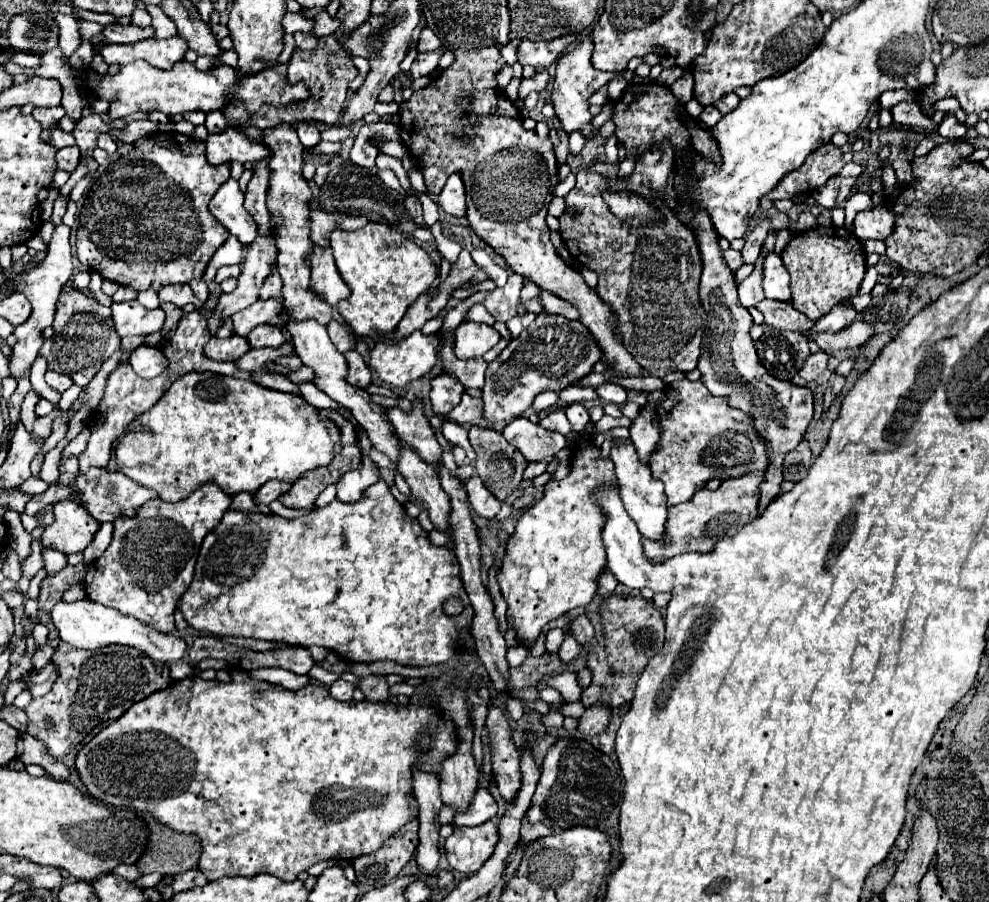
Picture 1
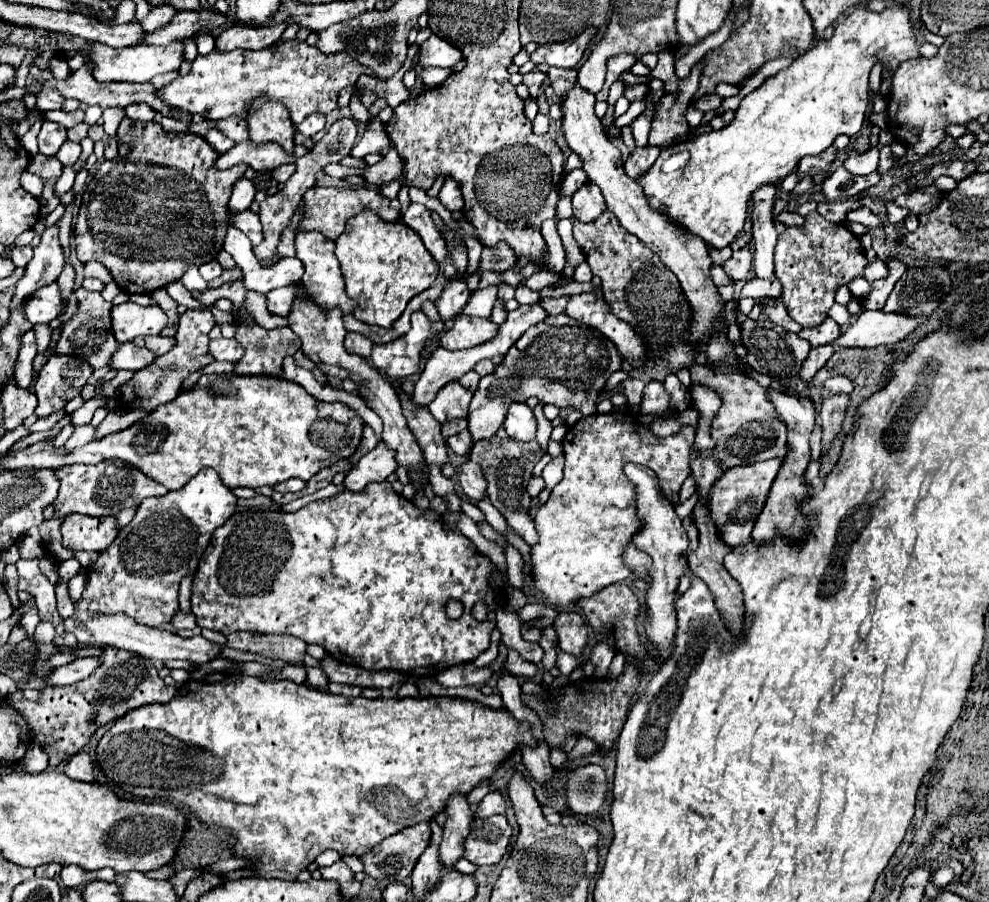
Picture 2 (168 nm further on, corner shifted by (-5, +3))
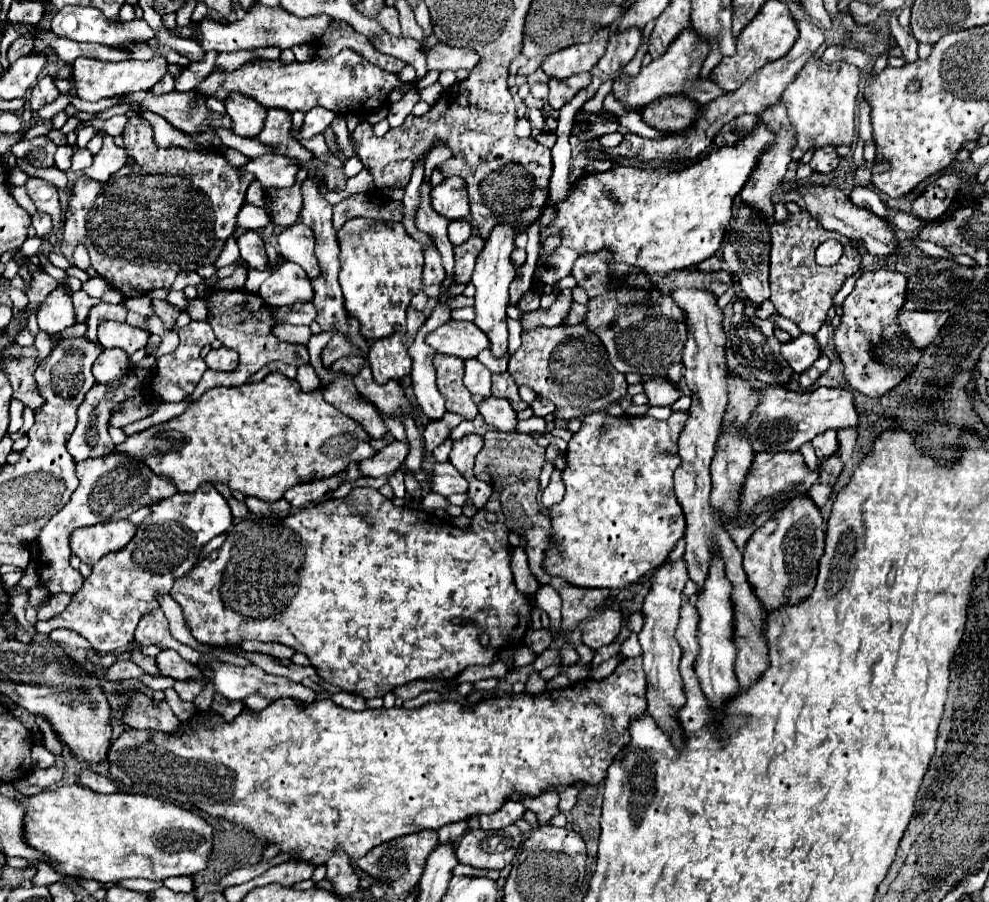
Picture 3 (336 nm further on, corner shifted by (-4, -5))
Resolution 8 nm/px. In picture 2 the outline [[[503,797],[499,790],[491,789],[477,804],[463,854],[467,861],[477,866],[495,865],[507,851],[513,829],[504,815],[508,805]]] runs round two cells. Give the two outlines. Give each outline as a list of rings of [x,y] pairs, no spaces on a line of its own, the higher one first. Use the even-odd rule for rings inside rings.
[[[491,789],[483,800],[477,804],[476,818],[487,818],[493,815],[504,815],[506,813],[506,800],[499,790]]]
[[[505,815],[473,818],[473,822],[471,822],[470,826],[470,833],[464,841],[463,857],[477,866],[489,866],[499,863],[503,855],[505,855],[505,851],[507,851],[507,845],[510,843],[511,835],[513,835],[513,829],[511,828]]]

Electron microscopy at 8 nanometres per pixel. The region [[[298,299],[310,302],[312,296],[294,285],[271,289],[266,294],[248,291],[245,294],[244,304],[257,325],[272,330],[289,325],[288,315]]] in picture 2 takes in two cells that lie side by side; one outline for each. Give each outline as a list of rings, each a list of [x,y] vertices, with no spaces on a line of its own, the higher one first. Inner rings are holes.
[[[296,285],[271,289],[264,294],[264,297],[266,297],[266,305],[269,312],[282,317],[290,315],[292,308],[295,307],[296,300],[312,301],[312,296],[301,290],[301,288],[297,288]]]
[[[248,291],[245,294],[244,304],[249,315],[253,317],[257,325],[264,329],[272,330],[284,328],[289,325],[288,317],[273,315],[267,309],[266,297],[256,291]]]

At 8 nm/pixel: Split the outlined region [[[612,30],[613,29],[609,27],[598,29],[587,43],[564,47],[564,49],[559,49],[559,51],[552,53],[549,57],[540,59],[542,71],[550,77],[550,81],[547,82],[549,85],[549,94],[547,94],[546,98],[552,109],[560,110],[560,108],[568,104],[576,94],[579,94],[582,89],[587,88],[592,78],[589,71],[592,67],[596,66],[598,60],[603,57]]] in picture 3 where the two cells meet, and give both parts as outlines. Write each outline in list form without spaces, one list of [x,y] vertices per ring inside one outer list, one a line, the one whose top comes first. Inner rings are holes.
[[[609,27],[598,29],[587,43],[564,47],[549,57],[540,59],[542,71],[556,80],[589,72],[603,57],[612,30]]]
[[[589,72],[572,75],[564,80],[550,78],[550,81],[547,82],[549,85],[549,94],[546,96],[550,107],[555,110],[563,108],[576,94],[579,94],[582,89],[587,88],[591,78],[592,75]]]

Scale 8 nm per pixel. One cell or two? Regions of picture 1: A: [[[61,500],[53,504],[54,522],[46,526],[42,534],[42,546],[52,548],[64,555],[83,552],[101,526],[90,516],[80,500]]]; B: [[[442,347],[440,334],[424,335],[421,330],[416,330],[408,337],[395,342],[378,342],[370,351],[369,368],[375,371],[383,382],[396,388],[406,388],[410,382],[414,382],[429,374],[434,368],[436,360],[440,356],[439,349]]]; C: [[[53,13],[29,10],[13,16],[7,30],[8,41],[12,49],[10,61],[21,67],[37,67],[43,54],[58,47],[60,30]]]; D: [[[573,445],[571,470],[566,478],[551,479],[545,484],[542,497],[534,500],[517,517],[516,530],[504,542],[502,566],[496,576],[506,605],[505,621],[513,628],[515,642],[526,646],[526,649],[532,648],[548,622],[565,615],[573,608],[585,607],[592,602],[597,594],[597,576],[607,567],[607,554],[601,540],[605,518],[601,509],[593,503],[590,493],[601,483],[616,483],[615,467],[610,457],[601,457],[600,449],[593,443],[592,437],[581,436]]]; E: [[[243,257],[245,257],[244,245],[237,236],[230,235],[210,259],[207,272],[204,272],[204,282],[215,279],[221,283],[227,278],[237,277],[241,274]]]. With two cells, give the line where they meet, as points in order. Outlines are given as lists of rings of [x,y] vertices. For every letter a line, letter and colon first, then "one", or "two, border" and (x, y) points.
A: one
B: one
C: two, border (12, 52), (15, 50), (25, 51), (35, 54), (39, 58)
D: one
E: two, border (240, 265), (223, 265), (215, 273), (215, 278)

